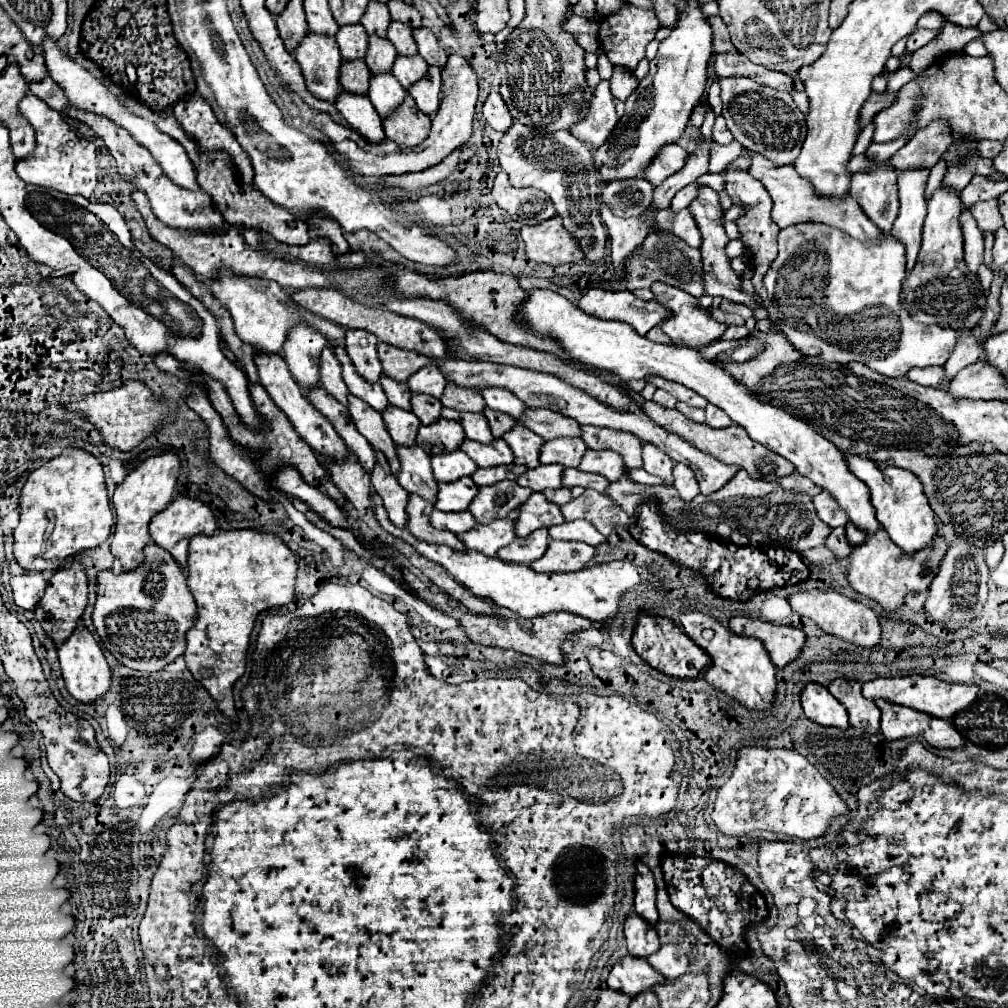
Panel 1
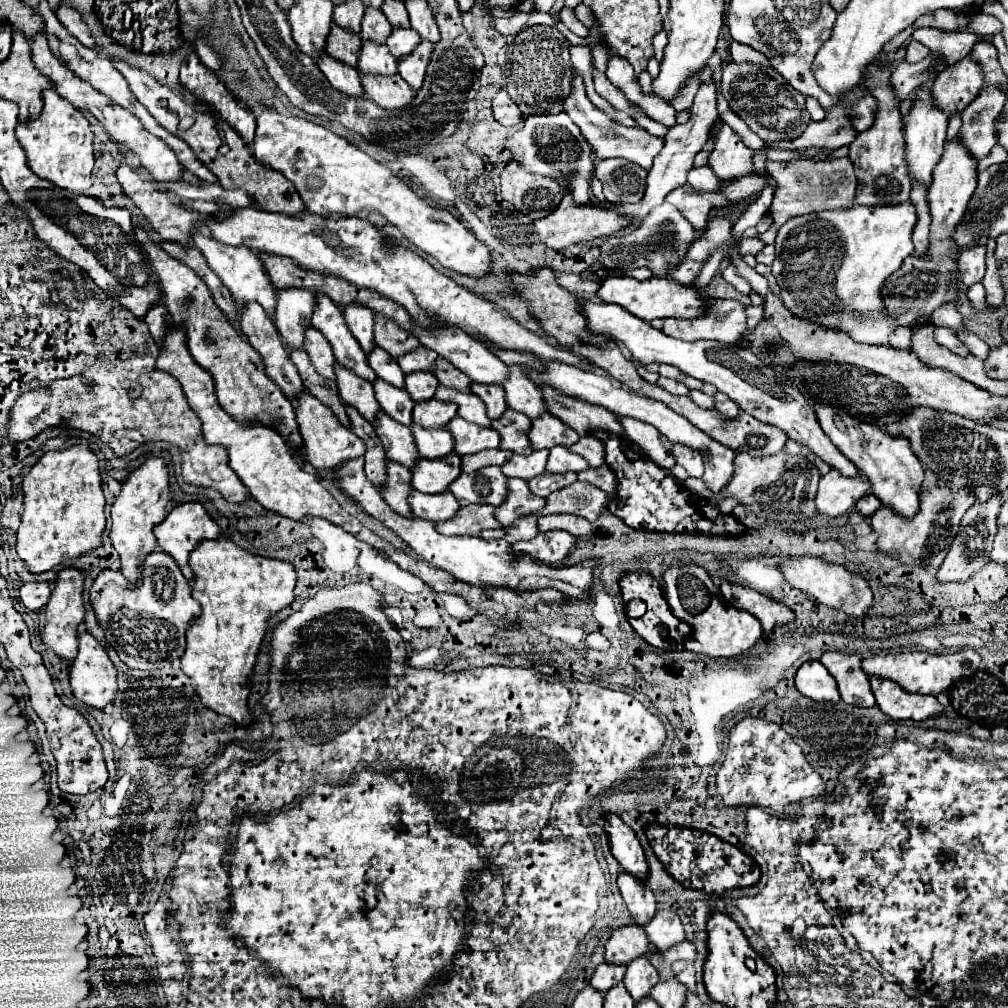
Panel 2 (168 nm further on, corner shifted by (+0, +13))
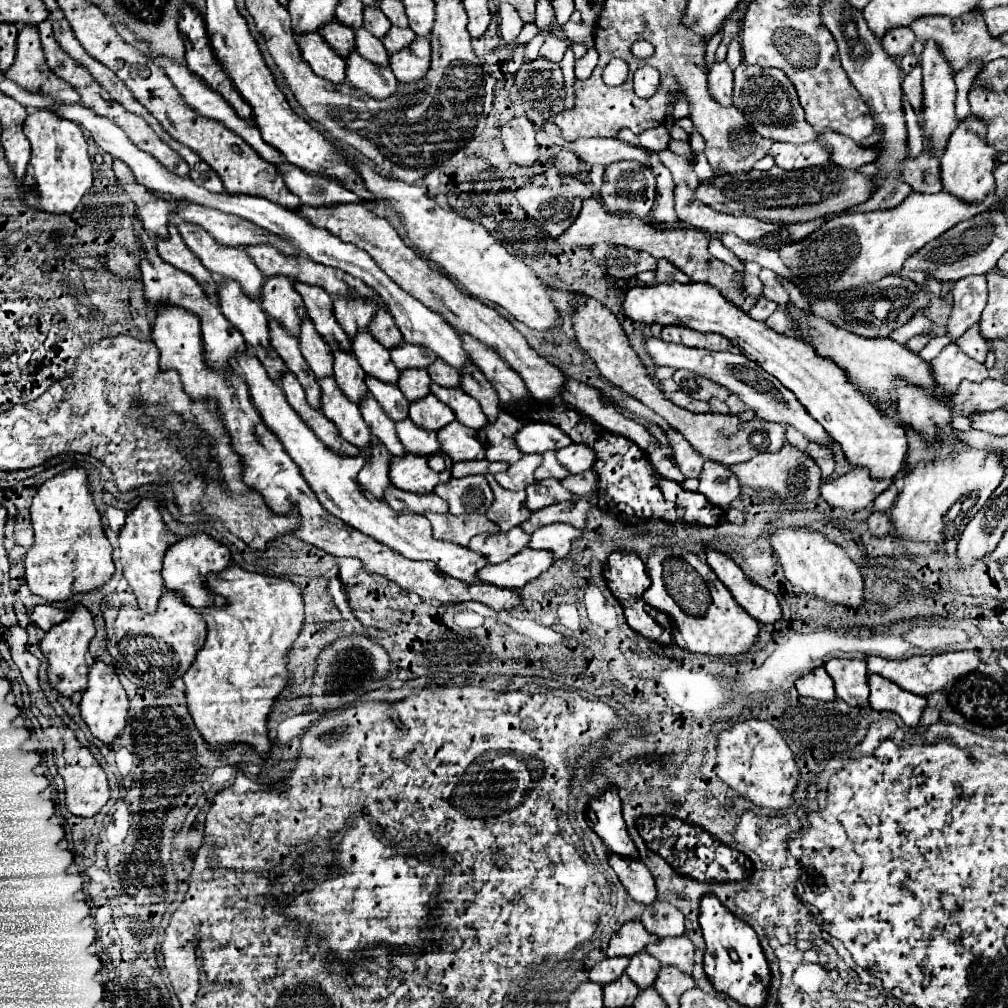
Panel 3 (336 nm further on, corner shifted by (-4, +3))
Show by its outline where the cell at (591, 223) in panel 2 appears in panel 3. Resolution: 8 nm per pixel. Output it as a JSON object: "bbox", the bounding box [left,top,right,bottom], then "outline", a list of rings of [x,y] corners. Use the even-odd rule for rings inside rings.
{"bbox":[564,197,756,313],"outline":[[[592,197],[592,199],[586,199],[582,203],[582,211],[580,211],[578,219],[566,231],[564,237],[566,237],[568,245],[588,245],[588,247],[592,247],[592,245],[604,241],[604,243],[616,243],[616,245],[624,245],[624,247],[630,247],[630,249],[646,251],[654,259],[668,259],[672,265],[676,265],[680,271],[684,271],[692,281],[716,285],[724,293],[724,297],[728,297],[728,301],[732,301],[734,305],[740,305],[746,313],[756,305],[756,299],[748,297],[744,287],[740,287],[736,283],[736,271],[730,265],[714,259],[708,253],[708,239],[698,229],[656,229],[654,225],[650,225],[650,223],[638,219],[638,217],[612,215],[602,207],[602,203],[598,199]]]}

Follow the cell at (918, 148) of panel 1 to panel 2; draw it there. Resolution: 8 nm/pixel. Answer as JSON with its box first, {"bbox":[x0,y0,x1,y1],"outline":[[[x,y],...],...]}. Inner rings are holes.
{"bbox":[930,57,984,117],"outline":[[[964,57],[958,63],[946,67],[934,79],[930,87],[932,101],[942,113],[954,117],[976,99],[982,85],[984,81],[980,67],[970,57]]]}

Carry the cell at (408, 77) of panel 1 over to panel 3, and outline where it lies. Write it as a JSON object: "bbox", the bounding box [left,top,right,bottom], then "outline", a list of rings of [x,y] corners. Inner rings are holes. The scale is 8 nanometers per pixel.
{"bbox":[382,27,416,53],"outline":[[[390,27],[390,31],[384,35],[382,43],[388,49],[388,53],[398,53],[400,49],[408,47],[412,41],[416,39],[416,35],[412,33],[410,27]]]}

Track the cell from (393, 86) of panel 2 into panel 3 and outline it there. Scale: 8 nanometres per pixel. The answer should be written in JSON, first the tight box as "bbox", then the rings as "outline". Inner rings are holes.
{"bbox":[344,51,398,99],"outline":[[[350,51],[344,61],[346,81],[350,81],[354,89],[360,89],[362,93],[368,93],[378,99],[386,99],[396,91],[398,81],[390,67],[374,65],[372,61],[360,57],[356,51]]]}

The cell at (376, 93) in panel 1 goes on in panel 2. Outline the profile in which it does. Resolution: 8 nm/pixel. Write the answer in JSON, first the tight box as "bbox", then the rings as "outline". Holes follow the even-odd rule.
{"bbox":[356,43,398,77],"outline":[[[364,43],[362,51],[360,51],[360,59],[358,59],[358,67],[356,69],[360,73],[364,73],[364,75],[390,77],[390,75],[398,73],[398,61],[388,51],[386,45]]]}

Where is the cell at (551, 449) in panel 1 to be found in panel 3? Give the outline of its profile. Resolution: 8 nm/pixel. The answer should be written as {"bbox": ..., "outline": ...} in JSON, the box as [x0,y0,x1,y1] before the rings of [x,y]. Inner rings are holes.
{"bbox":[514,421,572,453],"outline":[[[542,421],[526,423],[514,435],[514,441],[522,453],[546,453],[546,451],[562,449],[564,445],[572,443],[572,439],[562,429]]]}

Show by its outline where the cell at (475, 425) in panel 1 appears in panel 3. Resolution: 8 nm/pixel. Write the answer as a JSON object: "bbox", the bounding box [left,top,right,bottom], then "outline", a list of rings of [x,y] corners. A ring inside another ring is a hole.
{"bbox":[430,383,488,429],"outline":[[[436,383],[430,385],[430,391],[442,401],[446,403],[454,415],[456,415],[456,421],[464,423],[466,427],[470,429],[482,429],[484,423],[488,423],[486,415],[482,413],[480,409],[480,403],[476,399],[472,399],[468,393],[464,393],[460,387],[454,387],[454,389],[448,389],[448,387],[440,387]]]}

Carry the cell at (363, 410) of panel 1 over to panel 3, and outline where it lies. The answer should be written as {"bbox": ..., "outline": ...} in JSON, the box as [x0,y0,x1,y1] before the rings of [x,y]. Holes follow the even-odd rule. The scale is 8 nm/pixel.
{"bbox":[332,347,368,403],"outline":[[[332,347],[332,355],[334,355],[334,379],[338,381],[340,389],[350,401],[360,403],[362,397],[368,393],[368,387],[364,383],[366,373],[360,369],[358,361],[348,351]]]}

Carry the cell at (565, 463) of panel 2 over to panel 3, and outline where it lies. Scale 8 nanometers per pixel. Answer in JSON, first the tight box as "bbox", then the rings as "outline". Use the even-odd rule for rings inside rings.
{"bbox":[536,451,570,481],"outline":[[[548,451],[542,455],[542,463],[540,467],[536,469],[536,481],[542,481],[542,479],[548,479],[548,477],[554,477],[554,479],[562,479],[562,477],[568,477],[570,473],[566,469],[562,469],[562,465],[556,461],[556,455],[554,451]]]}

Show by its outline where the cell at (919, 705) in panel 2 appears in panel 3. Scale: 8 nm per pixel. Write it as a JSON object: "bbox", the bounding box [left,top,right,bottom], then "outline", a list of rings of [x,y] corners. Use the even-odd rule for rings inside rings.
{"bbox":[868,673,926,727],"outline":[[[872,673],[868,677],[868,687],[870,687],[870,707],[872,709],[898,713],[908,727],[918,725],[924,705],[926,705],[924,697],[904,691],[902,687],[894,685],[890,679],[884,679]]]}

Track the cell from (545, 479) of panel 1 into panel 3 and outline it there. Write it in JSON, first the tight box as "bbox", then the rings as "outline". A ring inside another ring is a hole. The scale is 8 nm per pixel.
{"bbox":[494,453,540,491],"outline":[[[530,453],[530,455],[524,455],[520,461],[512,463],[508,467],[508,471],[496,473],[494,477],[496,477],[498,485],[502,485],[504,489],[524,491],[528,485],[532,485],[536,481],[534,479],[536,465],[540,465],[540,455],[538,453]]]}

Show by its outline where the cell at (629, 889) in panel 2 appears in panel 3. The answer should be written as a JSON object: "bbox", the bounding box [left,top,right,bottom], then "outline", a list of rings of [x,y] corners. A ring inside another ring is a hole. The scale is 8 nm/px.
{"bbox":[608,853,656,905],"outline":[[[616,853],[608,855],[608,865],[616,871],[622,885],[630,893],[630,897],[642,905],[650,905],[656,901],[656,885],[648,867],[640,859],[622,857]]]}

